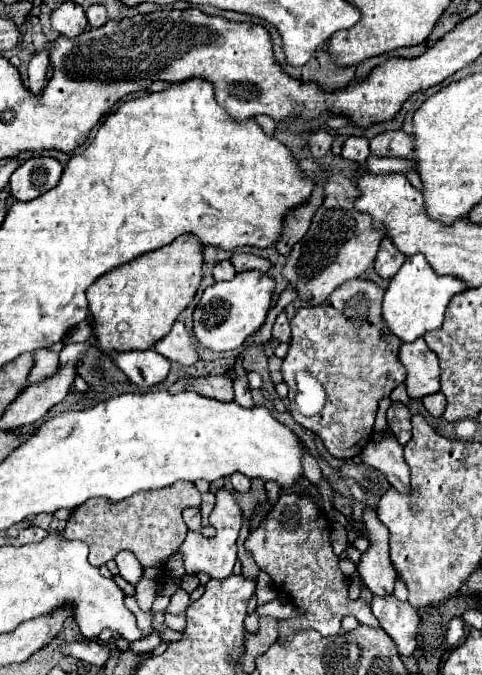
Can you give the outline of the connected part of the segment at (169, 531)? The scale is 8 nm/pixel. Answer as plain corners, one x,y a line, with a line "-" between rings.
177,481
157,491
141,491
119,503
85,501
85,505
77,507
69,517
63,537
85,541
89,545
89,563
97,567
111,561
123,549
133,551
143,567
159,567
179,549
189,531
181,519
181,511
199,505
201,493
191,481

